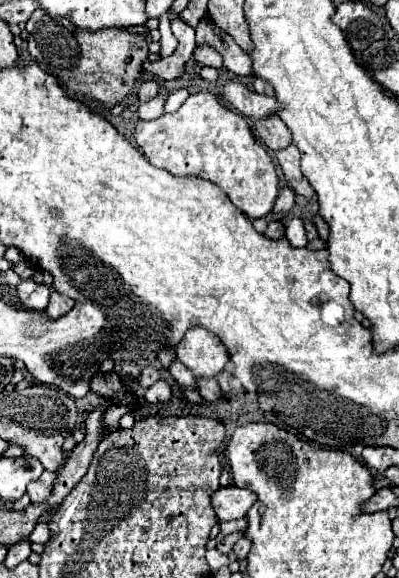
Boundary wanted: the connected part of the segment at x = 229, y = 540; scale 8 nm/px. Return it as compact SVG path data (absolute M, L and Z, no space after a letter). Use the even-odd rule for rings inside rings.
M232 532L232 534L224 536L224 538L220 538L220 542L216 544L216 550L228 554L228 552L232 550L232 546L238 542L238 538L242 538L242 534L244 534L244 532Z

